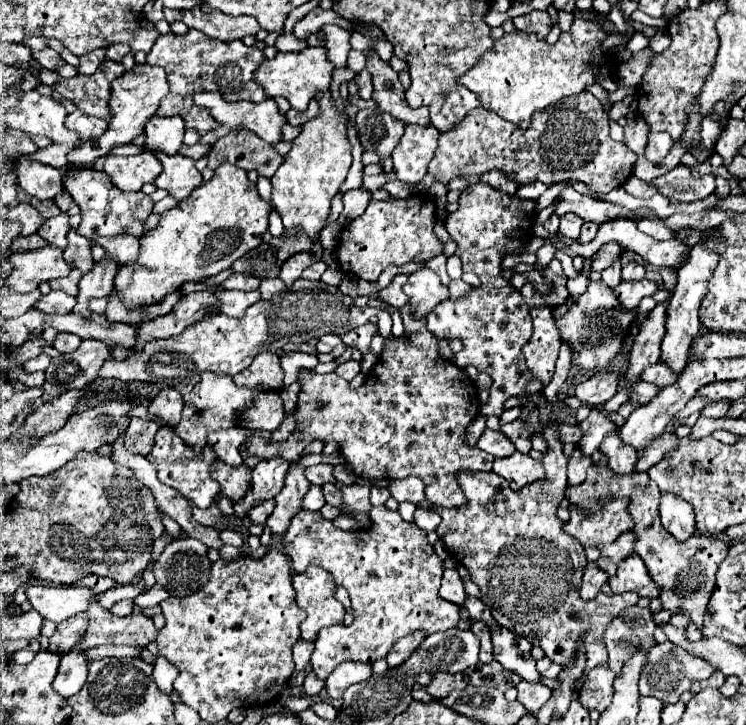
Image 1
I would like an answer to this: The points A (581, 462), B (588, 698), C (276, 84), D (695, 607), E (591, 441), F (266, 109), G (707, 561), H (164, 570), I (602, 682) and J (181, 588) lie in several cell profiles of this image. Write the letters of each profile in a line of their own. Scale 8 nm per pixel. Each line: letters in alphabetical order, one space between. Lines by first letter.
A
B I
C
D G
E
F
H J

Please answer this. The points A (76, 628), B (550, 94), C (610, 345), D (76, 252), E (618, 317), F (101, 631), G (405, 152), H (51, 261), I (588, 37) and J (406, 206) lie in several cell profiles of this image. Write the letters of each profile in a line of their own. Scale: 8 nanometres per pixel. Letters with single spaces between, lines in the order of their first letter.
A
B I
C E
D
F
G
H
J

